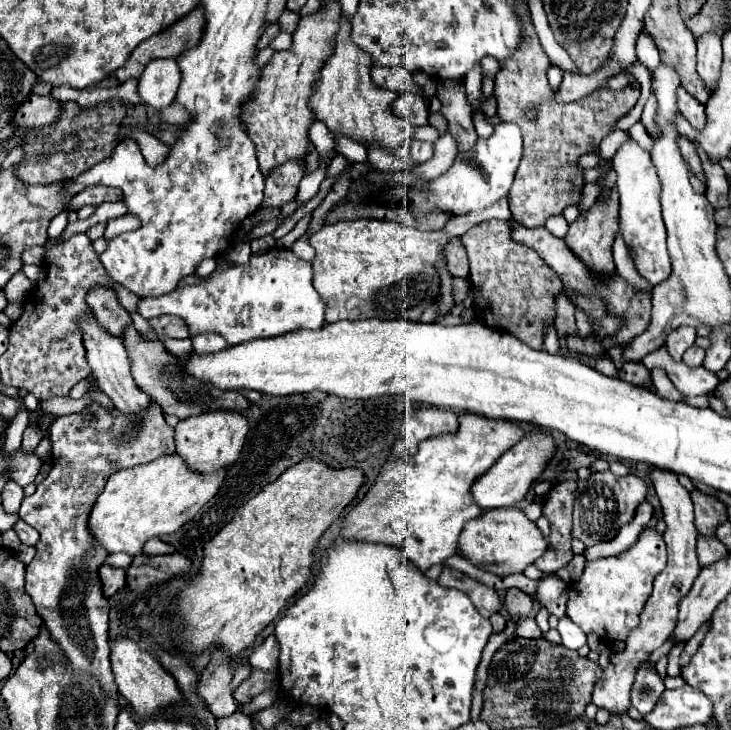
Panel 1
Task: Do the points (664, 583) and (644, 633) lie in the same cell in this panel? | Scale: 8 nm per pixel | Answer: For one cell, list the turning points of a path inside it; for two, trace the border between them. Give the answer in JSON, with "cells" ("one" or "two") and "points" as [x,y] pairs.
{"cells":"one","points":[[665,612]]}

